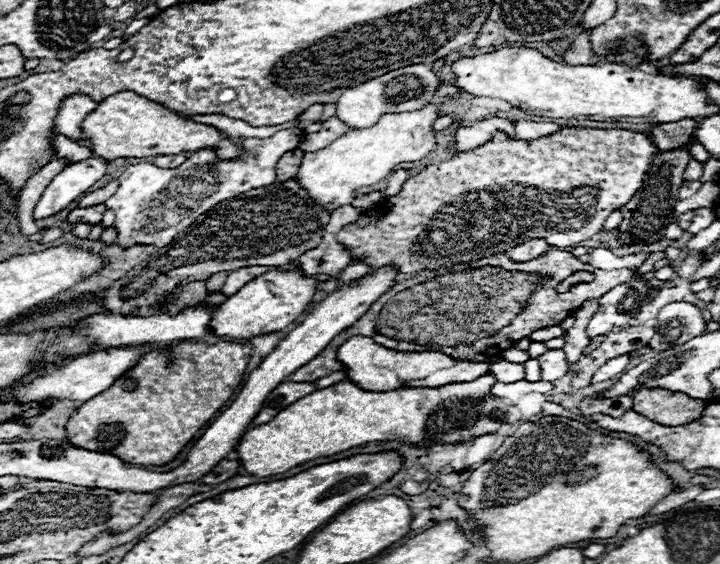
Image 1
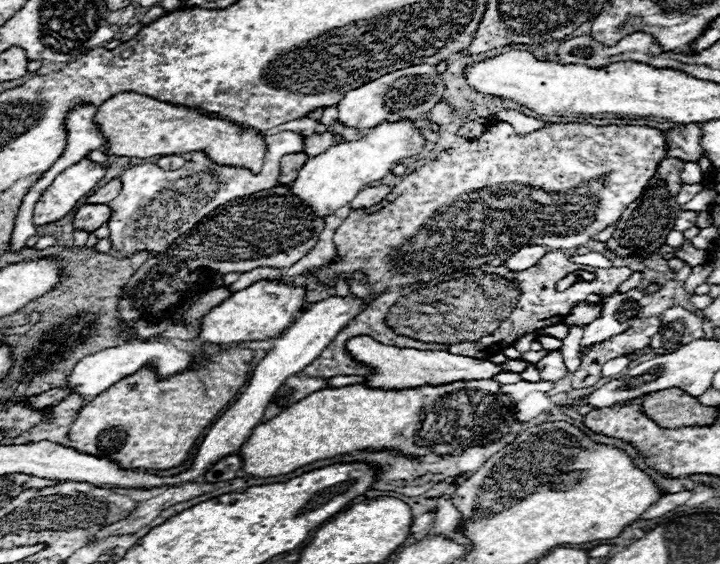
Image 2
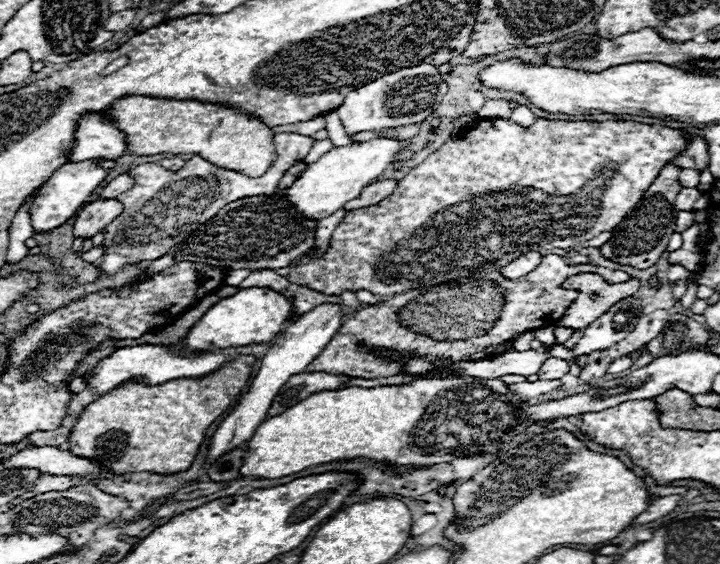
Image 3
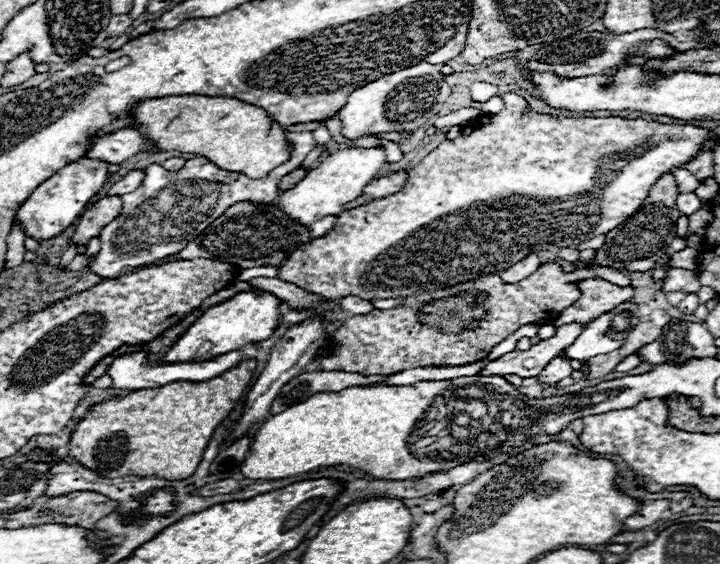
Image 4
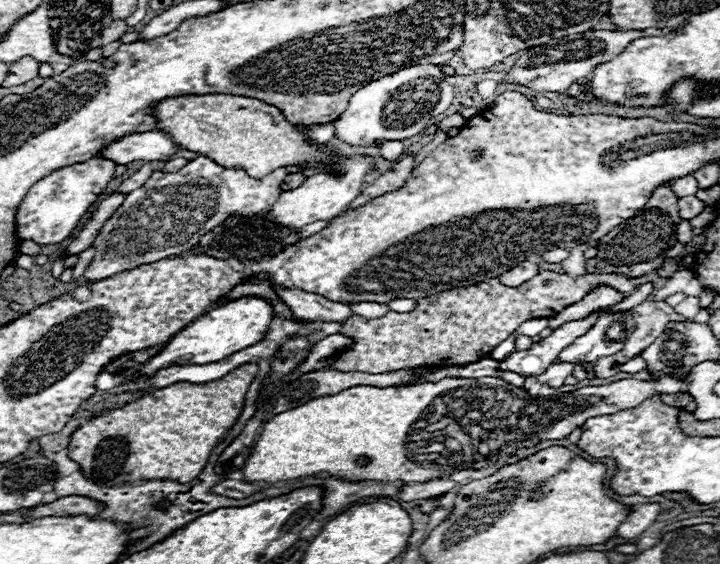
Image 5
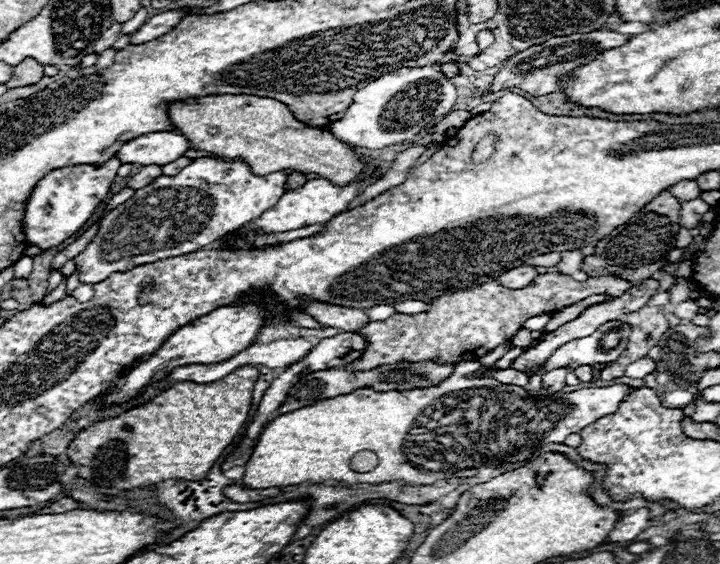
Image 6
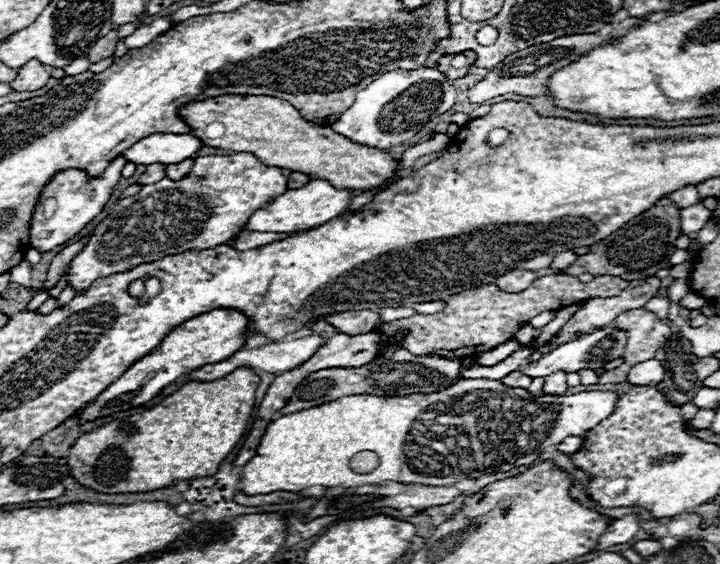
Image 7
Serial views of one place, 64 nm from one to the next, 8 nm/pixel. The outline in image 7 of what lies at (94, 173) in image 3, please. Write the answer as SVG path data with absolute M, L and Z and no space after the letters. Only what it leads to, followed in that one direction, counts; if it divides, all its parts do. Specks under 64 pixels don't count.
M114 158L108 168L92 180L88 178L86 170L70 168L56 172L56 176L52 176L52 180L42 188L38 204L34 206L34 214L30 220L30 246L38 252L48 252L78 234L106 206L124 164L124 158Z

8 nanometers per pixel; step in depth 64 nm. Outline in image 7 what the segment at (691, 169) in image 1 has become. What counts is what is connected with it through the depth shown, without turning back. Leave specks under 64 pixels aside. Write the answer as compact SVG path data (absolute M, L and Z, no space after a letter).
M684 186L684 188L680 188L680 190L674 190L672 194L670 194L670 198L680 206L680 208L684 208L684 206L692 206L694 202L698 202L698 190L696 190L696 186Z

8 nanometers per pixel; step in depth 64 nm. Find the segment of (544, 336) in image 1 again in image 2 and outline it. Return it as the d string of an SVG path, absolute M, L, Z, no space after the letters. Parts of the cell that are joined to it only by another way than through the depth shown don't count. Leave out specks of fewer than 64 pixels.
M556 324L556 326L546 326L544 330L538 330L540 336L554 336L558 340L564 340L568 336L568 326L564 324Z

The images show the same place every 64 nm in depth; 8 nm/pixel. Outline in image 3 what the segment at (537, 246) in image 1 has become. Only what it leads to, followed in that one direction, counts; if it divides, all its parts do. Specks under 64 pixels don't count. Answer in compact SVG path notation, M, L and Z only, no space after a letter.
M530 250L528 254L522 254L520 258L512 260L508 266L504 266L502 274L506 278L520 278L520 276L532 272L540 264L540 260L542 260L542 254L536 252L536 250Z

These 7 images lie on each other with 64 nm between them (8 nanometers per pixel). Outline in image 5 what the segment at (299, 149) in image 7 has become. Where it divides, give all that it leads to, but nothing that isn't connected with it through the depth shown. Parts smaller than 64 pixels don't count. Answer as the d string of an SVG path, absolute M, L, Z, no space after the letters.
M206 94L206 96L176 96L158 102L152 108L158 130L168 134L178 148L212 158L224 168L242 168L252 178L264 178L276 168L314 164L320 158L322 144L306 144L302 132L294 124L284 122L278 108L256 98Z

